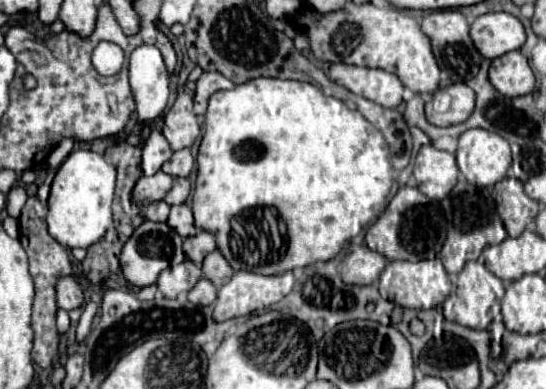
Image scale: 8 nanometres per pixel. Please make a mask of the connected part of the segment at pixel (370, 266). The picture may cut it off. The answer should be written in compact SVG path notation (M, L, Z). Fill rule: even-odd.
M351 246L341 262L339 272L343 282L365 286L365 284L373 284L379 278L385 264L387 258L383 254L377 254L367 246Z

